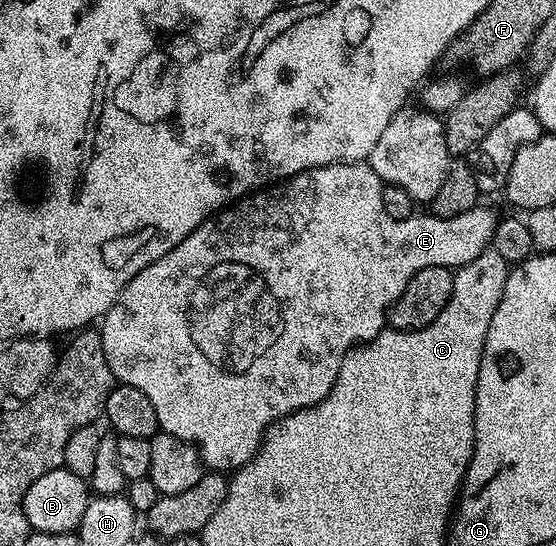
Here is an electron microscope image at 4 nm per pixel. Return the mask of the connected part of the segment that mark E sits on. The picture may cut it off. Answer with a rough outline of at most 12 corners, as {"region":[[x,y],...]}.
{"region":[[369,163],[209,216],[102,317],[207,469],[332,390],[485,206],[384,210]]}

